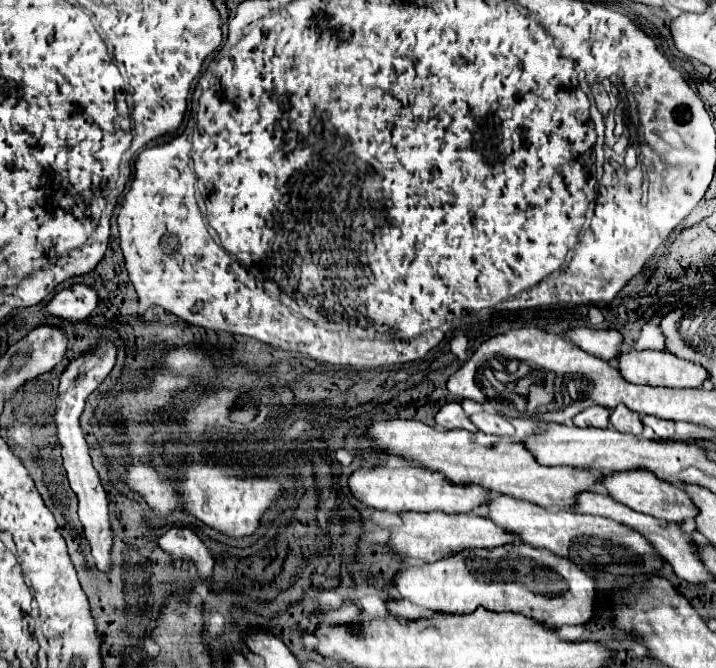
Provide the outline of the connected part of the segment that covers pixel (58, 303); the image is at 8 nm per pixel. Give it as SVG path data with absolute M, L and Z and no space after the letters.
M73 284L59 290L53 300L47 304L47 312L69 318L69 320L85 320L99 304L97 290L89 284Z

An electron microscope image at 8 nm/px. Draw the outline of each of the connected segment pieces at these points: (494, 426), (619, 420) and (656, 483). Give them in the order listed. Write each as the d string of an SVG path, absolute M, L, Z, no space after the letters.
M477 412L471 416L471 422L485 434L513 434L515 428L509 424L509 420L501 414L491 414L491 412Z
M619 404L613 412L611 412L611 424L615 426L615 430L623 432L623 434L633 434L639 436L643 432L643 424L641 424L641 416L637 416L637 412L629 412L629 408L625 408L625 404Z
M629 470L629 472L607 474L605 480L601 480L601 486L609 492L609 496L613 500L617 500L617 502L629 506L631 510L641 512L641 514L649 514L649 516L669 520L669 522L683 522L685 518L695 518L697 516L697 508L689 500L689 496L683 492L683 488L673 486L665 480L657 480L657 476L653 476L653 472Z

